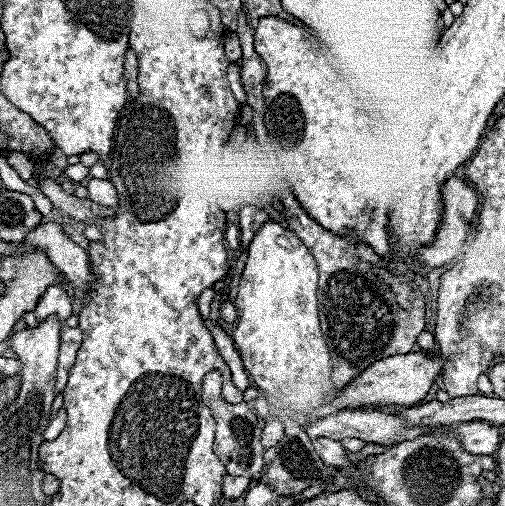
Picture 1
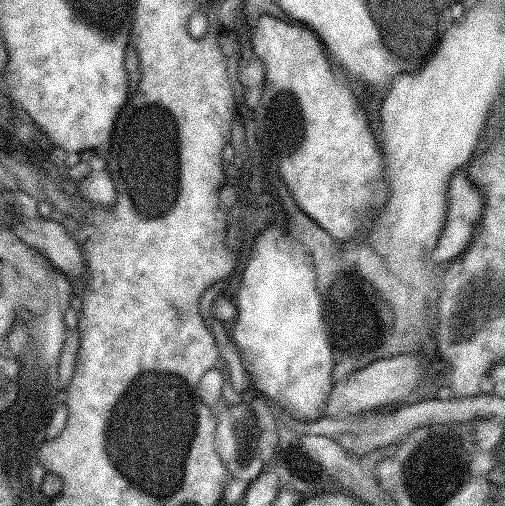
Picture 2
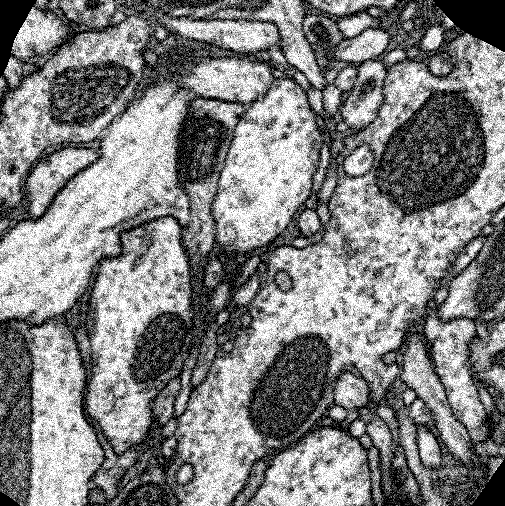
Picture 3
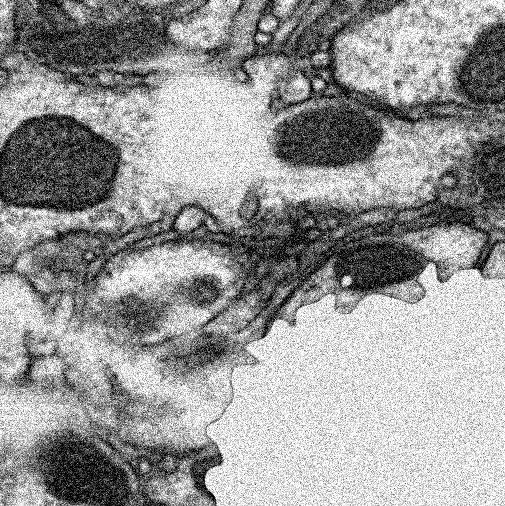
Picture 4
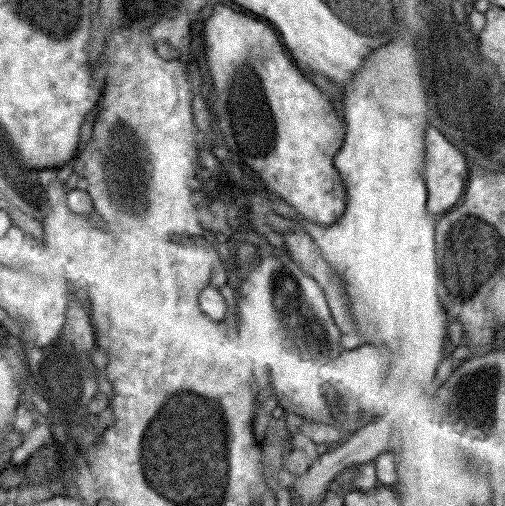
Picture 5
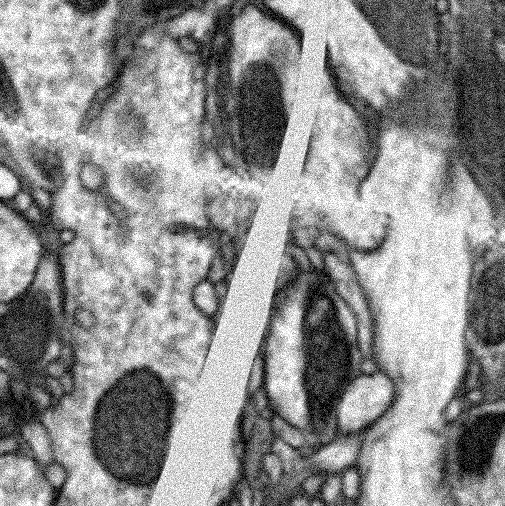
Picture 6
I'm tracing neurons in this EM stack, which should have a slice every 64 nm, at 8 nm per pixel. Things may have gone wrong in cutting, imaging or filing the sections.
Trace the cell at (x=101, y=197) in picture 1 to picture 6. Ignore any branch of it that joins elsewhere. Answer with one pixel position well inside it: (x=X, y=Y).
(x=92, y=177)

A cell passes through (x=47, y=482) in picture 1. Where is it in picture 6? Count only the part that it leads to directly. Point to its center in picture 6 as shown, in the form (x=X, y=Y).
(x=57, y=474)

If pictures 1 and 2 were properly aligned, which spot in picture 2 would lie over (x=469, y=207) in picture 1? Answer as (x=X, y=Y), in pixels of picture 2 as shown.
(x=469, y=207)

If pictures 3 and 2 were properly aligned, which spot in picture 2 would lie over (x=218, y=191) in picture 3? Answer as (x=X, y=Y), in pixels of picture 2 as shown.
(x=314, y=288)

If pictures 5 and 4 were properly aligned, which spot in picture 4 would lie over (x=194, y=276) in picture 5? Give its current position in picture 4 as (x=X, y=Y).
(x=218, y=200)

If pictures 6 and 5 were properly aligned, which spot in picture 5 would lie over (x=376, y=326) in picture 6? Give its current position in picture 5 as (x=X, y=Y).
(x=346, y=299)

